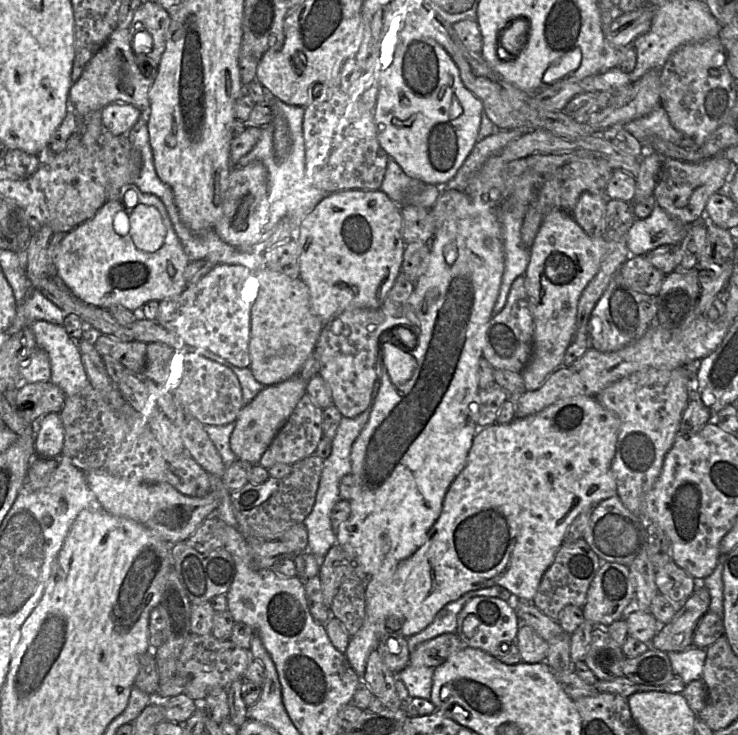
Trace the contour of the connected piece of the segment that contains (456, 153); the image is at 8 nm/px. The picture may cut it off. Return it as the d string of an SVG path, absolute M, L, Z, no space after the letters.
M417 31L400 33L392 62L378 73L379 88L373 109L380 146L404 173L426 185L444 186L457 174L479 139L483 103L463 84L457 65L435 40Z

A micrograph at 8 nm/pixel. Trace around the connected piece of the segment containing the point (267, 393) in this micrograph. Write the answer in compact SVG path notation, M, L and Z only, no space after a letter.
M299 374L280 383L265 386L248 404L240 410L230 435L230 448L238 459L253 464L266 451L275 435L285 424L299 399L304 395L307 381Z

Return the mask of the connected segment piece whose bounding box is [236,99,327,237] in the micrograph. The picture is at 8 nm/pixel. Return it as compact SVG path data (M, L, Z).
M279 99L274 100L270 107L274 114L273 122L261 128L254 148L236 165L246 167L255 161L261 161L267 170L270 215L264 228L264 237L269 237L282 220L295 222L298 229L303 218L327 196L326 192L314 186L313 176L308 178L305 174L304 108L288 105Z

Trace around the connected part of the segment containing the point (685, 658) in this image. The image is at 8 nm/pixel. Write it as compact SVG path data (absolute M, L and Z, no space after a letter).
M690 646L684 651L666 652L671 661L674 675L680 675L685 684L703 678L706 649Z

